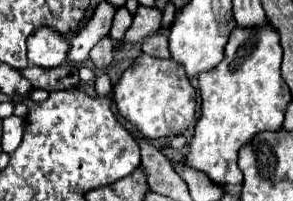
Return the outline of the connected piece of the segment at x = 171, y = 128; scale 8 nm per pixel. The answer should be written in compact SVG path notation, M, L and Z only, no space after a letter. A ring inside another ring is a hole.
M142 53L120 77L114 87L114 101L122 117L144 137L158 139L180 135L194 121L196 89L192 87L184 67L172 59L158 59Z

